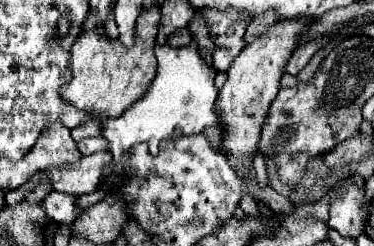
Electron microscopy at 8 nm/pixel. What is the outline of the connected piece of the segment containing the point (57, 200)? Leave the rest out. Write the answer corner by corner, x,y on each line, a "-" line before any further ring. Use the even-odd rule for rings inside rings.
53,191
51,195
47,195
43,201
43,207
53,221
61,225
69,225
69,227
73,227
75,219
83,213
83,209
77,205
75,195
59,193
59,191

